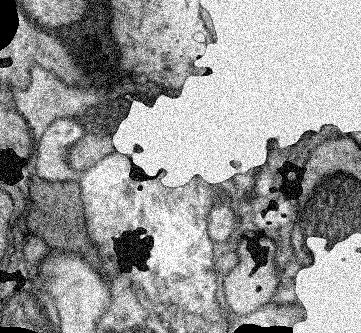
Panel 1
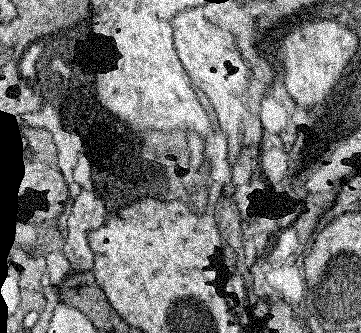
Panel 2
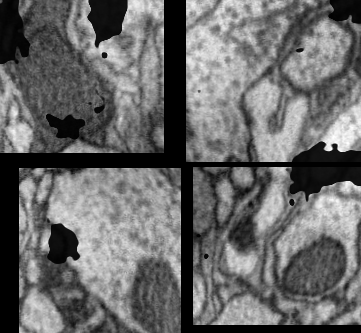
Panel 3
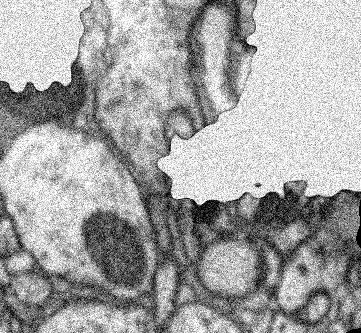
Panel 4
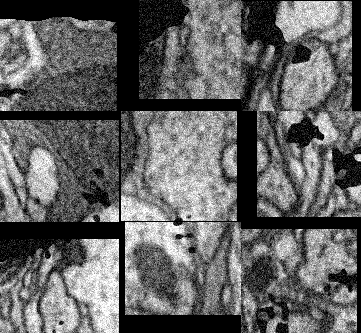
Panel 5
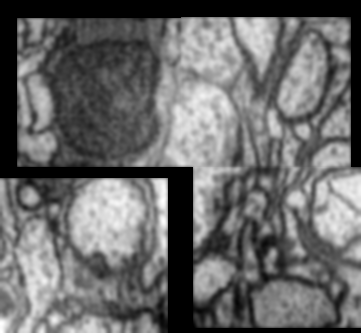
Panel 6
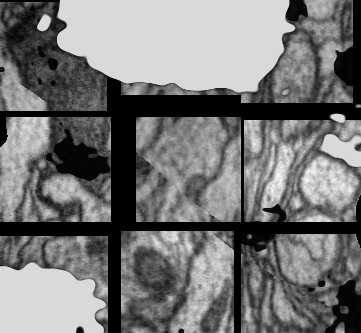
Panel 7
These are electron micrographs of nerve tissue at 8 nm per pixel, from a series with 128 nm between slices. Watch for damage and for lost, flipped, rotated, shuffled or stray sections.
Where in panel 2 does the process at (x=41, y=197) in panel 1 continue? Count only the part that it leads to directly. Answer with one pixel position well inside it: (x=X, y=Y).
(x=79, y=290)

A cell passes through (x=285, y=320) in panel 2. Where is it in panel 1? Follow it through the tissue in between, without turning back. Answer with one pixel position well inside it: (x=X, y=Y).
(x=249, y=284)

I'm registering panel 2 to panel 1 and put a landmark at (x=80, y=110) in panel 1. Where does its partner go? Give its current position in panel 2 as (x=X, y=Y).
(x=103, y=179)

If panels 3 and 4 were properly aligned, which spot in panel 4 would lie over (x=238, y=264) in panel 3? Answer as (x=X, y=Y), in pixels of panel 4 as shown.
(x=199, y=216)

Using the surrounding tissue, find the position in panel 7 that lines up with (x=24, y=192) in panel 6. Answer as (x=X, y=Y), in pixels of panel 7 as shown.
(x=40, y=209)

